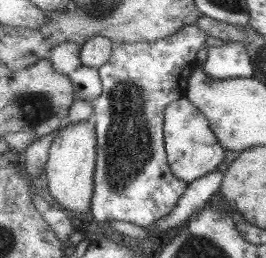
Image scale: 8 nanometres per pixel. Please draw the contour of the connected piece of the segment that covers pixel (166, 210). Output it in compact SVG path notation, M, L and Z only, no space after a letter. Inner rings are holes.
M196 24L185 26L177 33L165 38L159 39L154 42L139 42L139 43L125 43L114 46L111 54L111 59L101 65L98 69L98 75L101 77L102 82L102 95L99 95L98 99L92 102L93 106L93 121L95 121L95 131L97 132L97 150L96 150L96 167L97 170L94 174L94 191L93 197L91 197L91 212L93 213L94 221L107 221L107 219L115 219L117 221L125 221L134 223L139 227L151 228L155 225L155 221L159 221L165 217L165 215L171 214L171 211L178 205L181 195L186 193L188 187L185 180L174 177L174 172L171 171L169 165L169 159L166 154L166 142L165 142L165 114L167 105L173 103L173 101L179 101L181 97L186 97L186 93L189 87L189 77L194 71L194 66L197 64L197 53L201 49L201 45L205 43L205 37L207 33L202 30Z

